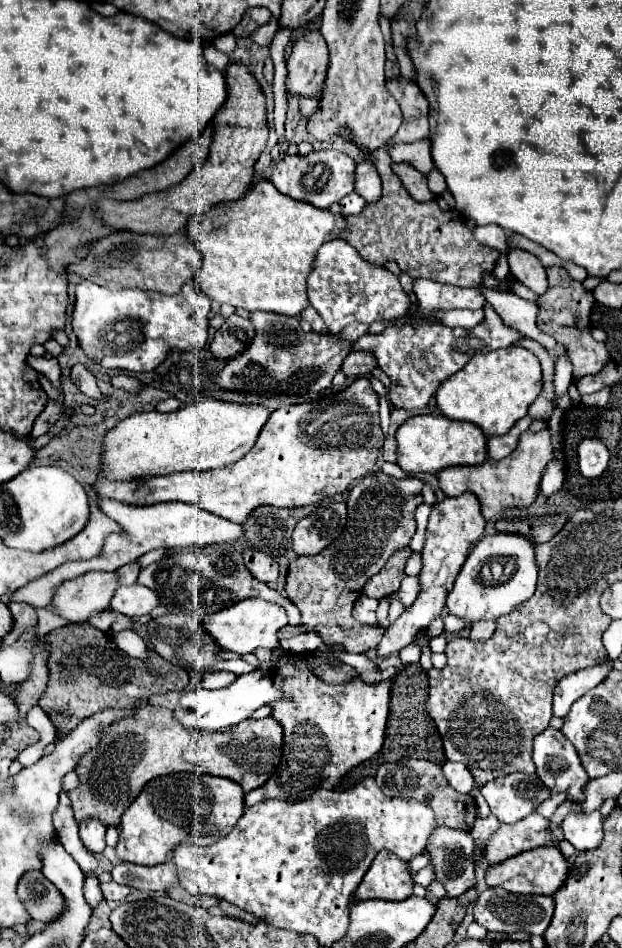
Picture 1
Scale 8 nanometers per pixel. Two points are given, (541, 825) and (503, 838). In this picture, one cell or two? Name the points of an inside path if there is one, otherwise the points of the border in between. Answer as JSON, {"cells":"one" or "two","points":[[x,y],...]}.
{"cells":"one","points":[[521,829]]}

